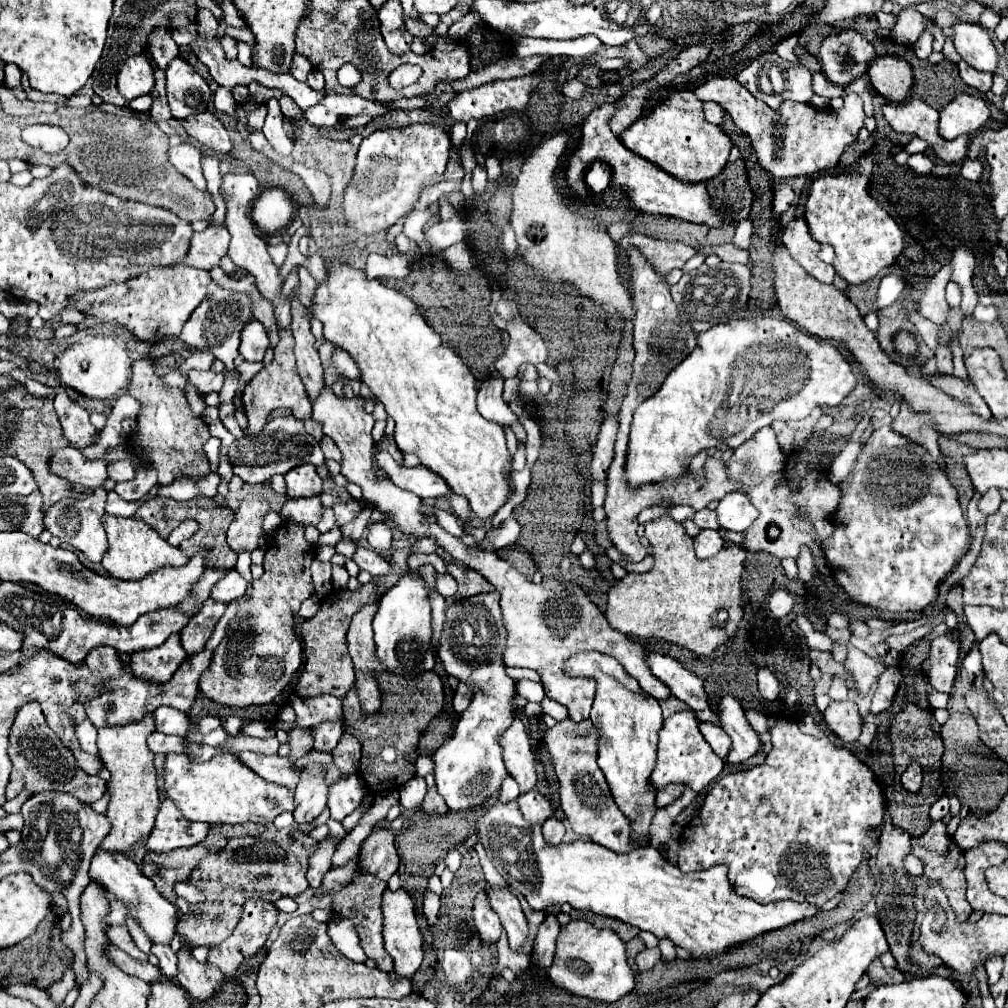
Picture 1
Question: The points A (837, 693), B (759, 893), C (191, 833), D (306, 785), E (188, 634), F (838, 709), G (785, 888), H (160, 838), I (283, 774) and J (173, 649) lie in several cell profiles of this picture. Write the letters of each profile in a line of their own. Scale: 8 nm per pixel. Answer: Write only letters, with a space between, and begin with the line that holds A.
A
B G
C H
D
E
F
I
J

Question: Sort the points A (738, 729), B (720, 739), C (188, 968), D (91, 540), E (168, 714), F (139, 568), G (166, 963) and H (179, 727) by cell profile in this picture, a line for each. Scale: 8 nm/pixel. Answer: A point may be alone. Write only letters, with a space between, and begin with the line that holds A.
A
B
C
D
E H
F
G

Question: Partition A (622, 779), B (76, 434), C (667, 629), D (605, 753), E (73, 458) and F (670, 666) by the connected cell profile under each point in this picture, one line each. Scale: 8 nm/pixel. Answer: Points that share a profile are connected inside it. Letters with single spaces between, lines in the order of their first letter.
A D
B
C
E
F

